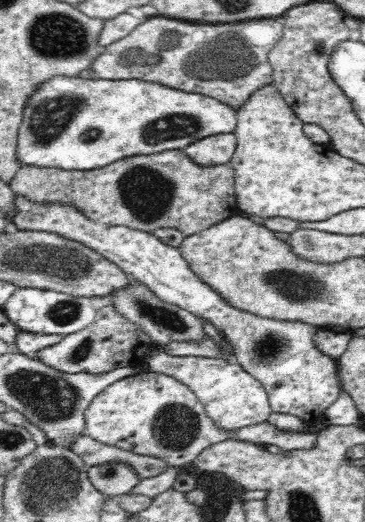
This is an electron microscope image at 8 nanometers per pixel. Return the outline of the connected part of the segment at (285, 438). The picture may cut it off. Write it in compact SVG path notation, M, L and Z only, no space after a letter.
M145 371L114 382L99 393L84 414L86 435L111 446L148 457L157 457L173 467L191 464L208 446L238 440L250 443L275 444L280 450L313 448L315 434L300 430L283 430L268 420L228 430L208 416L196 394L176 378Z

